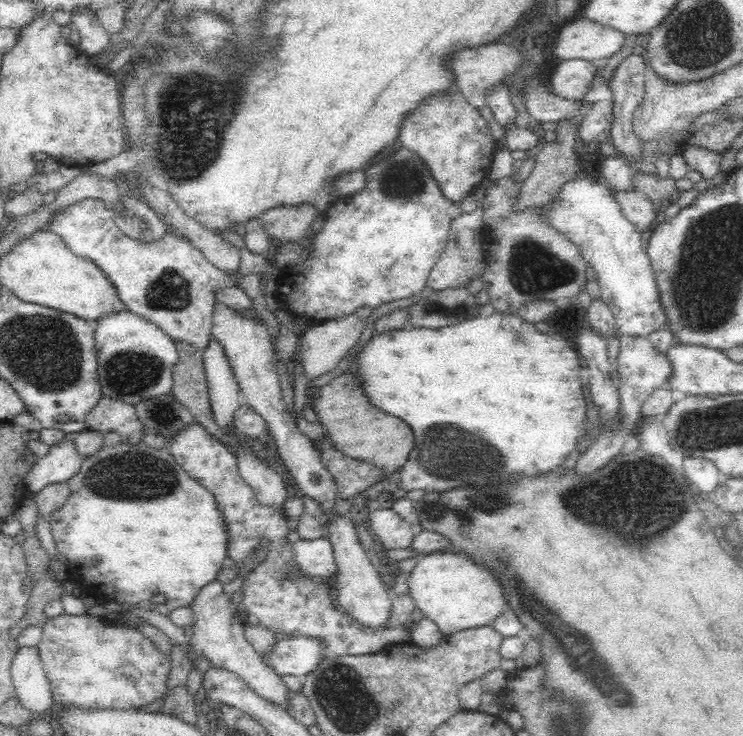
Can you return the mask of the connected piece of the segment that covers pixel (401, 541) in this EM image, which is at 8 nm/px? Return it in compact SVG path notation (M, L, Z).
M388 505L370 514L370 530L386 548L411 548L415 536L412 526Z

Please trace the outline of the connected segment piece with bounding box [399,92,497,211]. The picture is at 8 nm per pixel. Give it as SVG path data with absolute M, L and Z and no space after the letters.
M459 92L452 95L440 95L439 97L431 98L429 100L429 103L420 106L419 109L413 110L412 114L410 114L408 118L406 118L402 130L399 134L399 143L400 147L411 150L412 152L416 153L416 155L418 155L418 157L420 157L422 161L424 161L426 168L428 169L428 171L430 171L430 174L433 176L434 180L436 180L438 187L440 187L444 198L446 198L446 200L450 201L453 204L455 211L455 206L460 206L462 200L464 200L466 196L470 196L470 194L474 192L474 189L478 188L479 185L484 181L484 179L488 178L489 176L490 165L494 160L497 141L494 140L488 128L488 122L482 117L482 114L480 114L478 109L476 107L473 107Z

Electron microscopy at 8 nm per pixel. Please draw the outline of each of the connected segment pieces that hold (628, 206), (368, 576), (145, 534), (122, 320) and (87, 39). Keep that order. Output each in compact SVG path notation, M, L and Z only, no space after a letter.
M639 192L615 193L624 216L634 224L636 232L640 234L645 230L654 228L656 224L656 204L646 195Z
M332 515L327 517L325 526L338 563L336 578L331 583L335 604L340 610L353 616L372 630L382 631L386 629L387 631L393 629L394 626L389 626L392 614L391 594L382 587L376 569L360 545L354 524L343 517Z
M143 441L136 445L118 443L116 446L105 446L94 456L83 460L78 474L67 480L67 483L71 490L70 498L68 498L62 510L54 512L48 518L48 522L60 554L69 560L68 568L72 575L69 580L73 580L73 576L77 577L77 581L85 587L85 597L87 599L122 602L123 604L141 604L146 608L167 615L175 608L189 607L189 604L195 600L206 585L216 581L218 572L224 568L226 560L231 558L229 555L231 536L228 532L228 521L226 521L226 513L222 511L216 495L195 478L192 478L185 468L171 456L171 452L166 447L155 450Z
M130 311L99 318L95 325L97 372L105 397L136 406L144 400L172 394L174 369L180 362L176 340L153 322Z
M76 13L71 22L81 35L81 43L78 45L80 51L94 55L106 52L111 46L112 36L105 32L100 21L92 13Z

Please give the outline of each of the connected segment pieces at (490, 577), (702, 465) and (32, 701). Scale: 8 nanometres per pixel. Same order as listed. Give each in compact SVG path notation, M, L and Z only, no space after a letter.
M427 552L419 558L407 584L418 608L426 612L445 635L491 625L506 609L510 609L503 582L468 554Z
M685 457L681 471L693 489L702 494L715 491L725 478L711 460L696 457Z
M37 647L21 648L12 662L11 677L14 696L34 716L50 712L55 698L47 673L39 660Z

